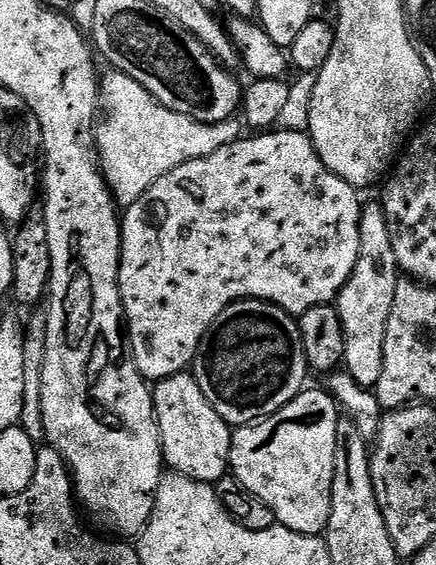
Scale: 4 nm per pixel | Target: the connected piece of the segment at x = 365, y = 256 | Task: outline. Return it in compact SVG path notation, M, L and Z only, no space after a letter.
M372 200L372 203L365 205L360 212L360 247L358 248L358 264L354 264L354 272L350 280L346 280L344 287L340 289L339 296L336 297L335 307L342 322L342 332L344 333L344 360L343 369L348 369L348 374L353 378L355 385L360 388L374 388L378 384L378 376L382 376L382 356L384 355L384 345L386 344L386 324L390 320L390 308L394 308L394 296L398 284L402 281L402 271L398 260L394 260L394 248L390 245L390 228L386 228L386 212L379 201Z

